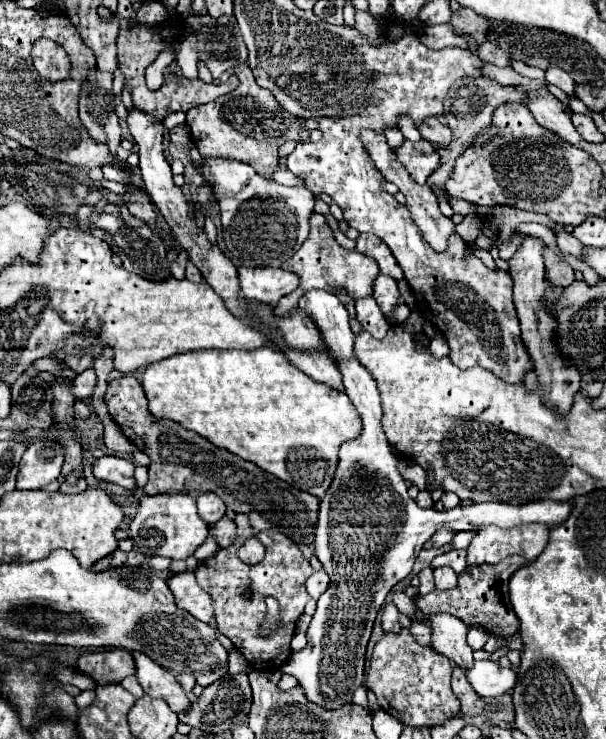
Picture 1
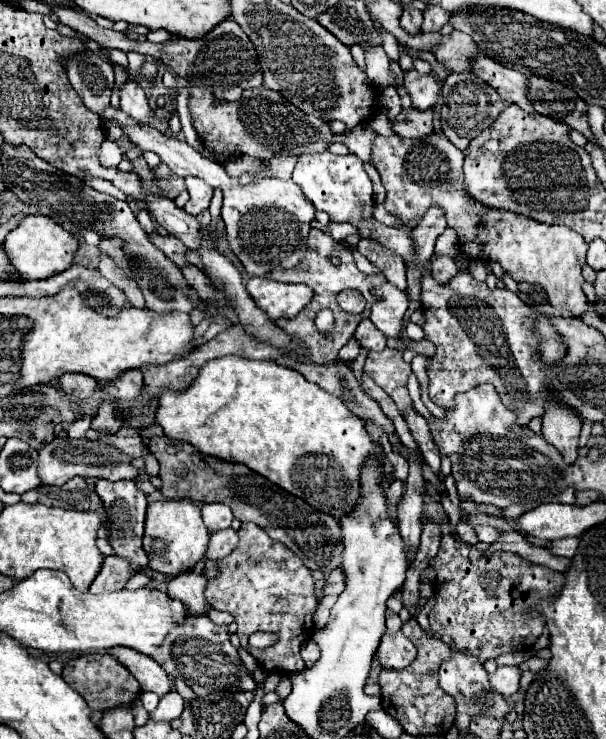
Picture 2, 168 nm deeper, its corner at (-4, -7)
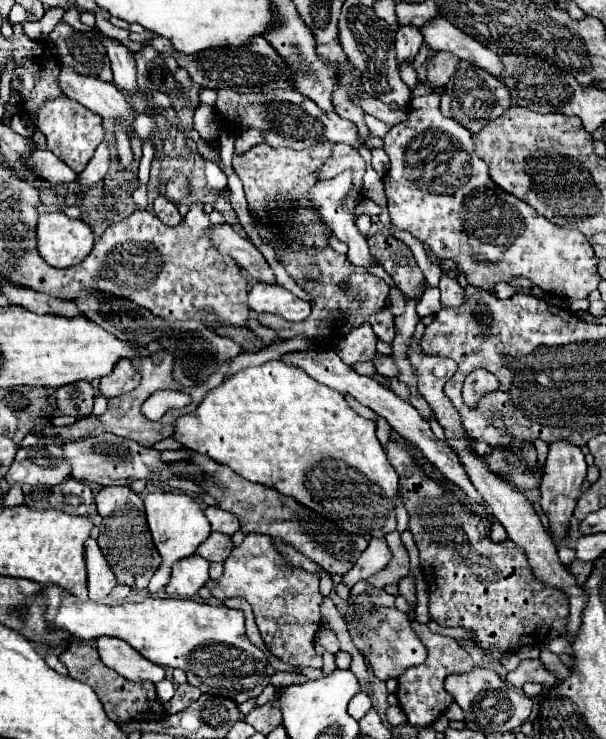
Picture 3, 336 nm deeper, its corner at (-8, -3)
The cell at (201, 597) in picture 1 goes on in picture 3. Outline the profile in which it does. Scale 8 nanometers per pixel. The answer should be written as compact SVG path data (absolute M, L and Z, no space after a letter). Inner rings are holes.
M198 554L188 556L172 566L166 594L170 598L192 598L208 582L208 560Z

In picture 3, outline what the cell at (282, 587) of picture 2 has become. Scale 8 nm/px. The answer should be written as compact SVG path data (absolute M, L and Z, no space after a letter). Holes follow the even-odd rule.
M248 534L244 542L232 550L224 562L224 572L216 580L208 580L206 588L212 596L224 600L230 596L240 596L252 606L256 626L268 650L294 666L322 668L322 656L314 650L314 636L322 626L318 576L304 572L302 568L292 568L284 564L284 558L274 548L272 538L264 534Z

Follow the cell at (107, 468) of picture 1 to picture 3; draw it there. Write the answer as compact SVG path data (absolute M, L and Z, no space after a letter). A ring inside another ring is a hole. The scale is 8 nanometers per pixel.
M106 486L96 494L96 508L102 516L98 546L108 560L118 584L130 586L134 590L144 590L152 578L152 574L160 568L160 554L152 542L144 504L138 494L134 494L128 486Z

